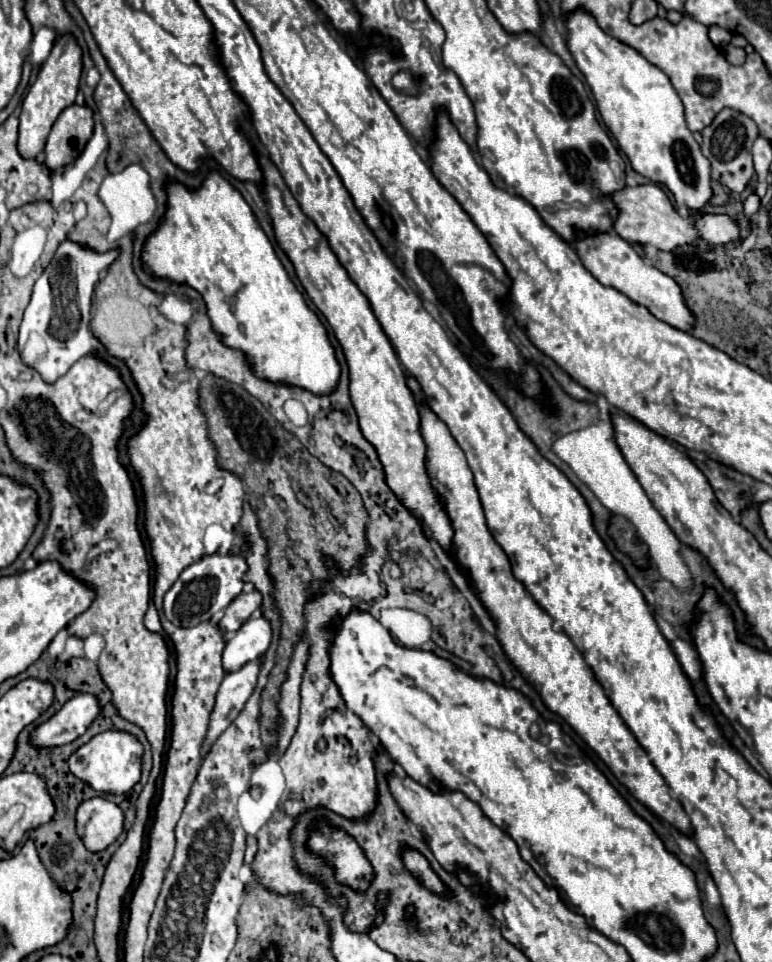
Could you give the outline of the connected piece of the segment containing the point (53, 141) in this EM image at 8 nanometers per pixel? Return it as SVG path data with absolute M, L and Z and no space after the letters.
M87 106L65 108L51 128L45 144L45 168L55 174L59 168L71 164L85 148L93 134L93 112Z

